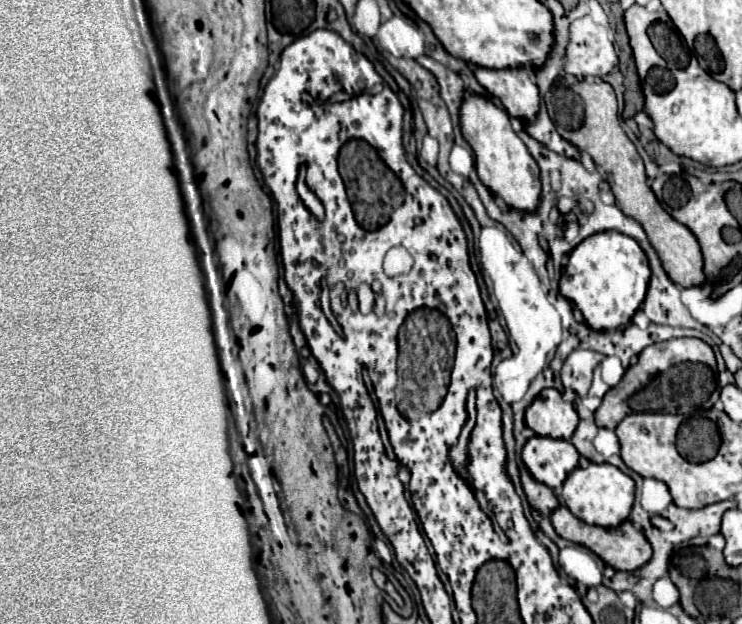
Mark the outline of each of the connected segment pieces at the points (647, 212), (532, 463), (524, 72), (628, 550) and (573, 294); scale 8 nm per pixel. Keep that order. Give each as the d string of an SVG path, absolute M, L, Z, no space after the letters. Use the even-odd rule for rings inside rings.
M579 81L569 89L553 89L545 97L547 111L563 139L567 139L577 149L591 155L599 173L609 181L611 191L617 199L617 207L631 219L639 221L647 231L651 245L655 247L667 275L681 287L701 287L705 285L703 275L703 253L699 241L683 223L675 221L667 211L663 211L655 193L651 191L643 167L643 159L637 153L637 147L625 135L619 113L615 91L609 83L603 81Z
M531 437L521 453L529 473L551 489L561 489L567 475L579 467L581 455L567 439Z
M479 67L475 71L475 77L491 97L499 99L509 117L531 123L535 121L535 115L539 115L541 95L535 83L535 73L531 69Z
M559 507L553 511L553 517L551 517L551 523L555 527L555 531L563 537L563 539L569 539L577 545L583 545L587 549L591 549L601 561L605 561L605 565L617 569L617 571L637 571L639 567L643 567L651 555L653 555L653 547L651 543L647 541L647 537L637 531L633 527L631 521L623 521L621 525L617 527L611 527L611 529L605 529L605 527L593 527L593 525L587 525L583 523L581 519L577 519L567 507Z
M603 231L599 235L591 235L587 239L583 239L583 243L579 243L579 247L573 249L573 253L569 255L569 263L561 275L559 289L561 289L561 295L565 299L571 299L571 303L581 311L585 323L593 331L611 331L611 329L619 329L631 321L633 313L641 307L641 303L645 299L649 279L651 279L649 261L647 261L645 251L639 247L639 243L619 231Z

